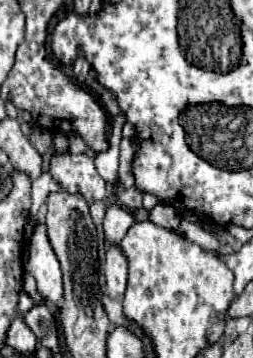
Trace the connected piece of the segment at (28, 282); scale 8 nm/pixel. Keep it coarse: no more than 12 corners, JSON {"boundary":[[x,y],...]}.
{"boundary":[[25,273],[23,288],[35,300],[35,304],[43,302],[37,294],[35,279]]}

